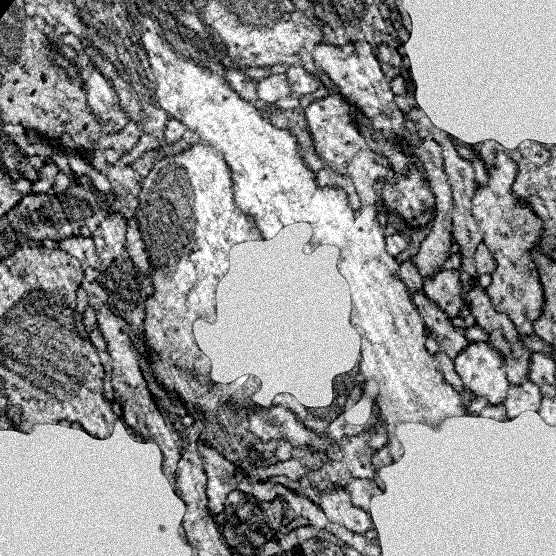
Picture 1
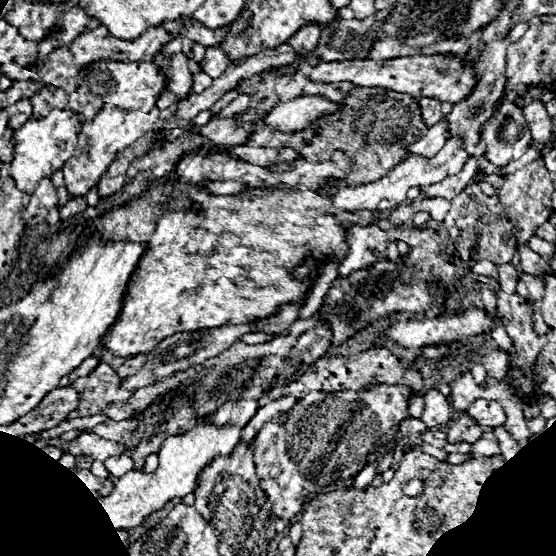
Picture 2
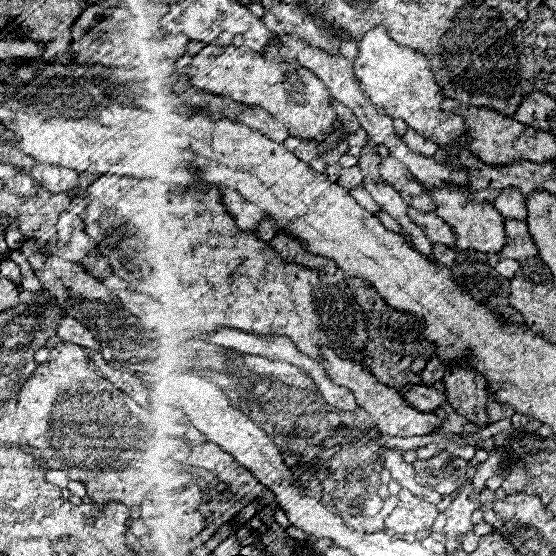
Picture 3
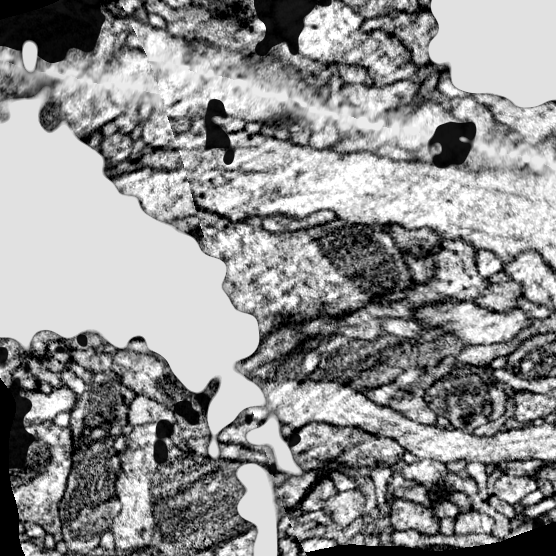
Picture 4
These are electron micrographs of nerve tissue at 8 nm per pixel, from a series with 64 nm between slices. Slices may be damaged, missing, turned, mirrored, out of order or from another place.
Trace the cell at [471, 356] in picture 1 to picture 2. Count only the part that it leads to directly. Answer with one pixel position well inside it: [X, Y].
[278, 13]

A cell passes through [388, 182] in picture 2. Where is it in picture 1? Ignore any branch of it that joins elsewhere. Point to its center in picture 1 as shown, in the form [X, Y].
[337, 506]

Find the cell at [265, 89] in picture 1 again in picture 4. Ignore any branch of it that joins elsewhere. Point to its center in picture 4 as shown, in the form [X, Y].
[115, 149]

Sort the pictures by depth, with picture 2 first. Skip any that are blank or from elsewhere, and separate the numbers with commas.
2, 3, 4, 1

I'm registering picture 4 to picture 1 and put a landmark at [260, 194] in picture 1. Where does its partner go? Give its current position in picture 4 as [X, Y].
[182, 223]

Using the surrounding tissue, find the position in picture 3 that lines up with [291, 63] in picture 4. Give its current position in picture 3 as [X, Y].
[363, 103]

